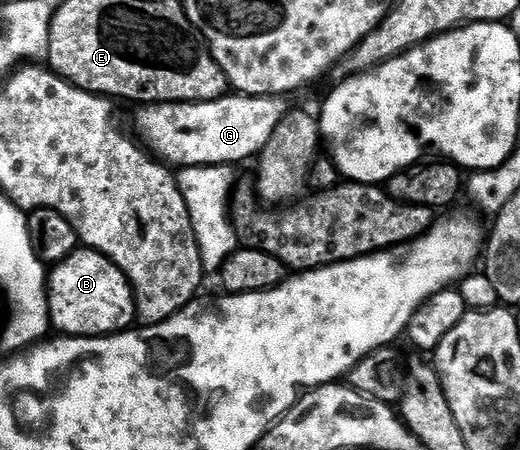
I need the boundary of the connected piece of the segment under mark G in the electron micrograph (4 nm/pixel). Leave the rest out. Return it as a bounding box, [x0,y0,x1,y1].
[136,94,286,168]

